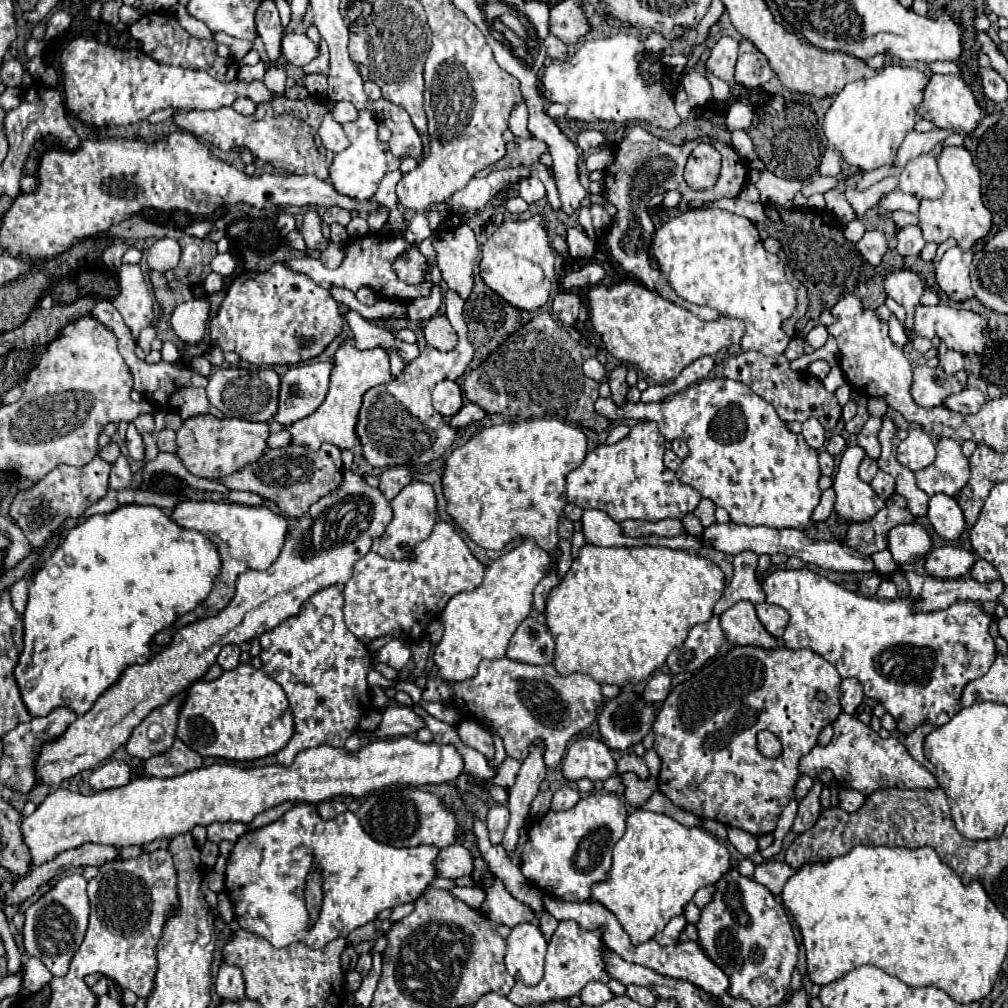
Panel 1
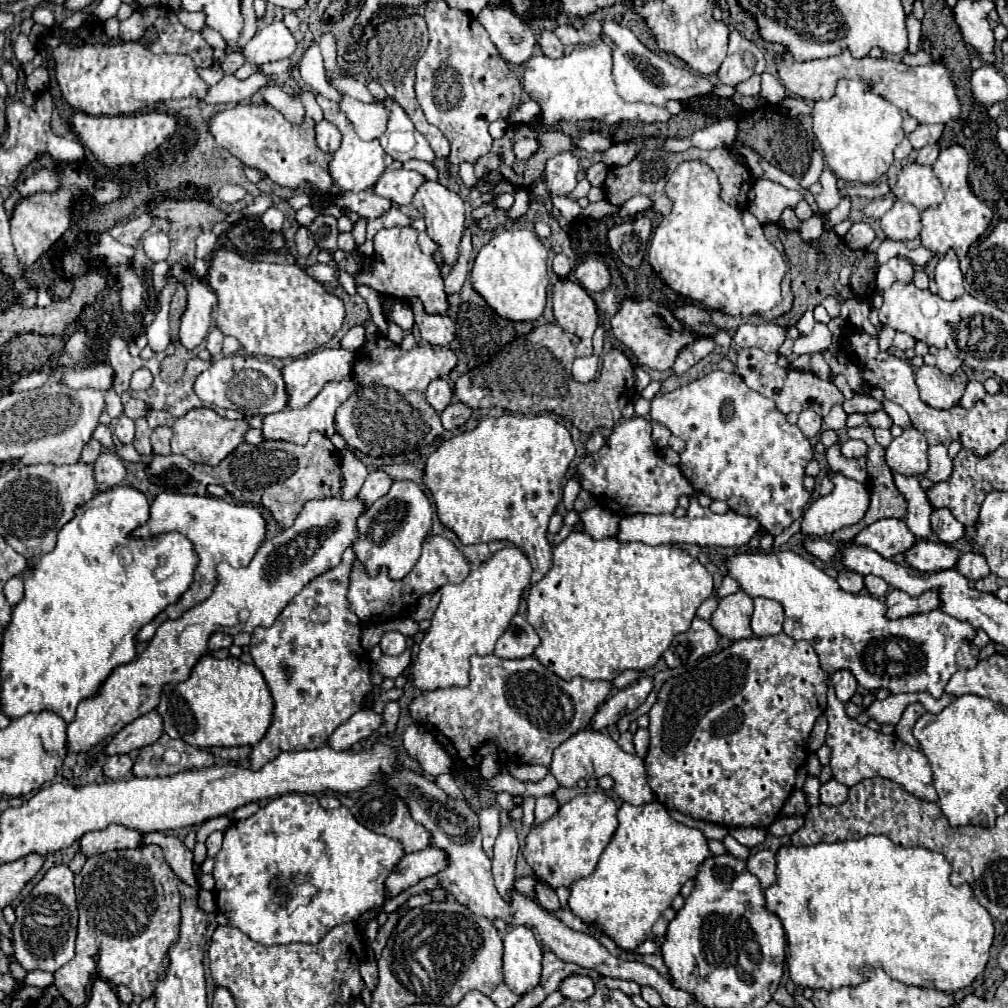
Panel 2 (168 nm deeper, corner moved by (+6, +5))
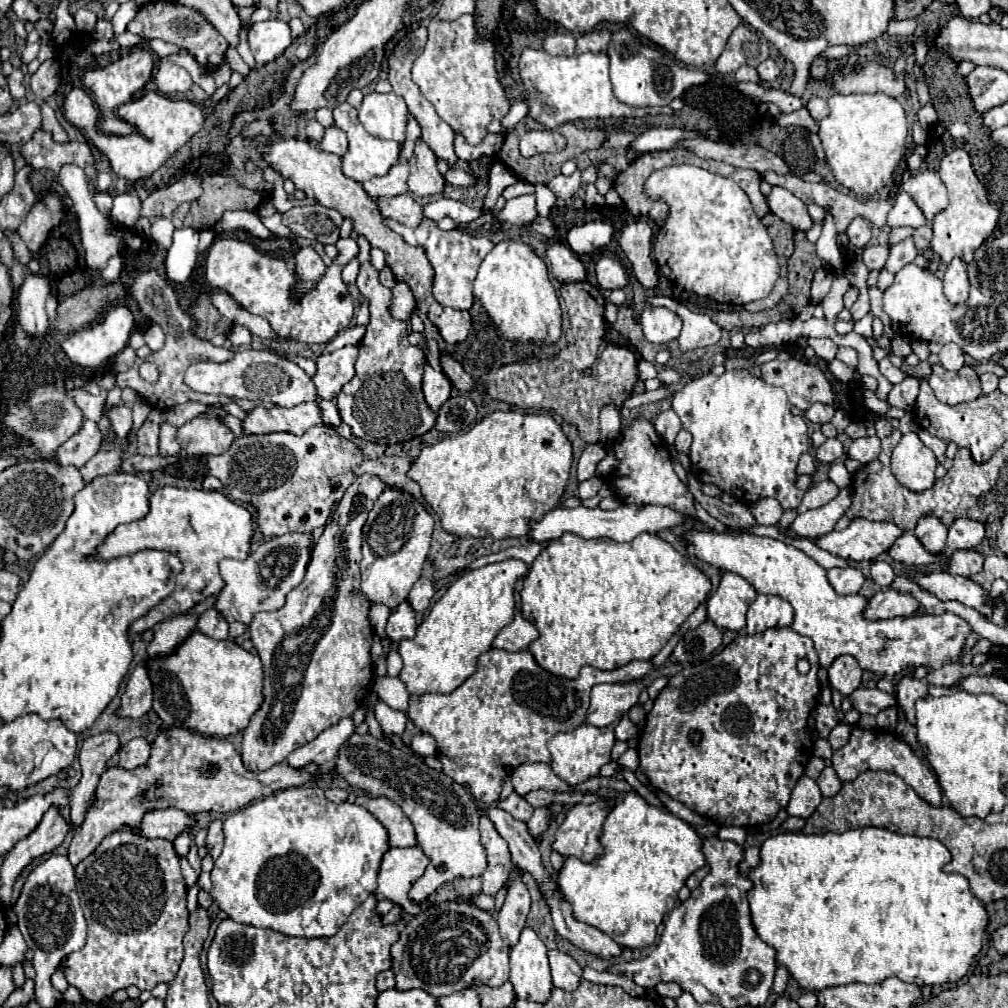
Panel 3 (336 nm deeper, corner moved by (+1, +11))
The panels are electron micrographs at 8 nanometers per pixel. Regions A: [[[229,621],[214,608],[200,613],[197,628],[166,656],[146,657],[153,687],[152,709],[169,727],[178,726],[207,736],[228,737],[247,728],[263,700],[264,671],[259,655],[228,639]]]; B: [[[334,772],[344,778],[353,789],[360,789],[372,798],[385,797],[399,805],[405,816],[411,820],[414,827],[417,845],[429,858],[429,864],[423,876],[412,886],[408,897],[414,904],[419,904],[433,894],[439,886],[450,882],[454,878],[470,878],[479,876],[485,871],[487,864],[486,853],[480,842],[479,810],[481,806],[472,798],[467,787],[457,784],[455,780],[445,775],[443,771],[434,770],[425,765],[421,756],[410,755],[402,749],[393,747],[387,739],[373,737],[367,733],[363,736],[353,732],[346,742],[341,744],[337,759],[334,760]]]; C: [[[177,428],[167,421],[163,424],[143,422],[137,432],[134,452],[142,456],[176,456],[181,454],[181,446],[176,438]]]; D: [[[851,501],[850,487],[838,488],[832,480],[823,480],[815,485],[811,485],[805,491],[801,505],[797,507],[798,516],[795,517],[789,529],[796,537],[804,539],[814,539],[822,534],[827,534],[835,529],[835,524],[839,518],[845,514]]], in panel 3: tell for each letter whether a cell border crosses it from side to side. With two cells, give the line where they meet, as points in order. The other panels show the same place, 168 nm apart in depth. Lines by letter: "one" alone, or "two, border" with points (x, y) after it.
A: two, border (196, 630), (198, 629), (215, 639), (227, 639)
B: one
C: two, border (160, 425), (157, 445), (159, 454)
D: two, border (840, 489), (837, 495), (823, 506), (806, 509), (798, 513)

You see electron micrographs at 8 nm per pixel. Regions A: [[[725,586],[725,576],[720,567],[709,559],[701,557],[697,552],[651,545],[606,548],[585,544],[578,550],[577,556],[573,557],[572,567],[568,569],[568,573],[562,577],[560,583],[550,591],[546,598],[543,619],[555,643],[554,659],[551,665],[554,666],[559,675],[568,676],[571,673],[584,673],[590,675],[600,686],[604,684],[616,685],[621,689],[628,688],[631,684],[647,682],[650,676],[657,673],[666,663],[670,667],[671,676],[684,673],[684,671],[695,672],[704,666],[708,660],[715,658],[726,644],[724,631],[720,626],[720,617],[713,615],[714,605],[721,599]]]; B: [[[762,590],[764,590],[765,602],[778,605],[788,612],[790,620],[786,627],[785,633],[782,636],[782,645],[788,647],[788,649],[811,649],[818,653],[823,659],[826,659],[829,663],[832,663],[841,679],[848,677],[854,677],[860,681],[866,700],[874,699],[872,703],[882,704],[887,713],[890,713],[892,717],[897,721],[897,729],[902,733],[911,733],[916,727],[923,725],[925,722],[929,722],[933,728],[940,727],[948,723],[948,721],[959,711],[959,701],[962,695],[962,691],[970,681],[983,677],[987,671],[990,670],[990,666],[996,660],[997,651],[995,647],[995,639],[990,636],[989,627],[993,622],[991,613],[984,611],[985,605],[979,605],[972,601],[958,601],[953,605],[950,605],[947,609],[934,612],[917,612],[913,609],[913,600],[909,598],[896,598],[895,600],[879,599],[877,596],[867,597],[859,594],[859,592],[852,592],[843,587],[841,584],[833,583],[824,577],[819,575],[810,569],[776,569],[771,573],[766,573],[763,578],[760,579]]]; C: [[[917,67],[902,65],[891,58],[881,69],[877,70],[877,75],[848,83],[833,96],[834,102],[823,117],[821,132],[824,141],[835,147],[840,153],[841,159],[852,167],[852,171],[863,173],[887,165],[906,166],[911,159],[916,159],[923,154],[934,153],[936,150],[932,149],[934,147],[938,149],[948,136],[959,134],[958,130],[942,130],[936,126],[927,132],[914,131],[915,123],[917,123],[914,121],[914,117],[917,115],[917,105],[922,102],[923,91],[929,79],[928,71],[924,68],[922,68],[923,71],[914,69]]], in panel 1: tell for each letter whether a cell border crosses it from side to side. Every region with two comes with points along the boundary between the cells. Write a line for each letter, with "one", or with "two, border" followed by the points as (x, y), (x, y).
A: two, border (713, 615), (704, 622), (696, 624), (687, 633), (683, 641), (667, 655), (666, 662)
B: one
C: two, border (913, 130), (903, 139), (898, 147), (894, 159), (895, 164)

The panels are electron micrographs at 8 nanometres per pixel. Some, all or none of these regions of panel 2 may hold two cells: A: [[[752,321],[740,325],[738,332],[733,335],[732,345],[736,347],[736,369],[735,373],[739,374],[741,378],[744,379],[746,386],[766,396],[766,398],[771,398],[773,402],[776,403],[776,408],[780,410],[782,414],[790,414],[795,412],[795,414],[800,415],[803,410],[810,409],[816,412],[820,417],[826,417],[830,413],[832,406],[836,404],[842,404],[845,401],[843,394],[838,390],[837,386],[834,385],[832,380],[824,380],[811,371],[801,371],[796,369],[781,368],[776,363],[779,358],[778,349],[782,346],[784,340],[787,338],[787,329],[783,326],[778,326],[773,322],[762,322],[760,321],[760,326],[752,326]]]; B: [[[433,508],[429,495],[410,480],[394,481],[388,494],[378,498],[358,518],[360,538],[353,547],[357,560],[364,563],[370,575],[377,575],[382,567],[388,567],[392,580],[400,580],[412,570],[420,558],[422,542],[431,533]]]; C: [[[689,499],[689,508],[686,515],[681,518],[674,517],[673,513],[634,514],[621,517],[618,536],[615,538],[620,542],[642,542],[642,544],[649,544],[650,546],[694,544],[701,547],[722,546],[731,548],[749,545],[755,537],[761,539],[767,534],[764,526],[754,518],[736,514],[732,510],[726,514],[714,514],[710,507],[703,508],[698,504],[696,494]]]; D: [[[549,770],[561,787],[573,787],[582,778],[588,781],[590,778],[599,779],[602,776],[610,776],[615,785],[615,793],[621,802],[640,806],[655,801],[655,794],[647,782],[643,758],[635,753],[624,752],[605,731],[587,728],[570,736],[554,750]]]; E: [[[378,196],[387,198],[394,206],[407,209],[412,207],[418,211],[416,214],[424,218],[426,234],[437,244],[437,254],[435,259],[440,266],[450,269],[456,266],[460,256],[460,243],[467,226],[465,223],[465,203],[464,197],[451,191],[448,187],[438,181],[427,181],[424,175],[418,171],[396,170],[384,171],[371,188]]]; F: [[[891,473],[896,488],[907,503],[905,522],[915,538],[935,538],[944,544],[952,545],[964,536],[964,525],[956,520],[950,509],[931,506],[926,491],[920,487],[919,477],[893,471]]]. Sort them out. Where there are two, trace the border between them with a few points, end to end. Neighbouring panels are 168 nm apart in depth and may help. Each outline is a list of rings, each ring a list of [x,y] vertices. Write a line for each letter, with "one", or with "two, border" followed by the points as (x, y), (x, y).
A: two, border (736, 350), (741, 347), (755, 346), (766, 352), (774, 351), (777, 353)
B: one
C: one
D: one
E: two, border (427, 181), (413, 194), (412, 206)
F: two, border (933, 508), (929, 519), (934, 537)

